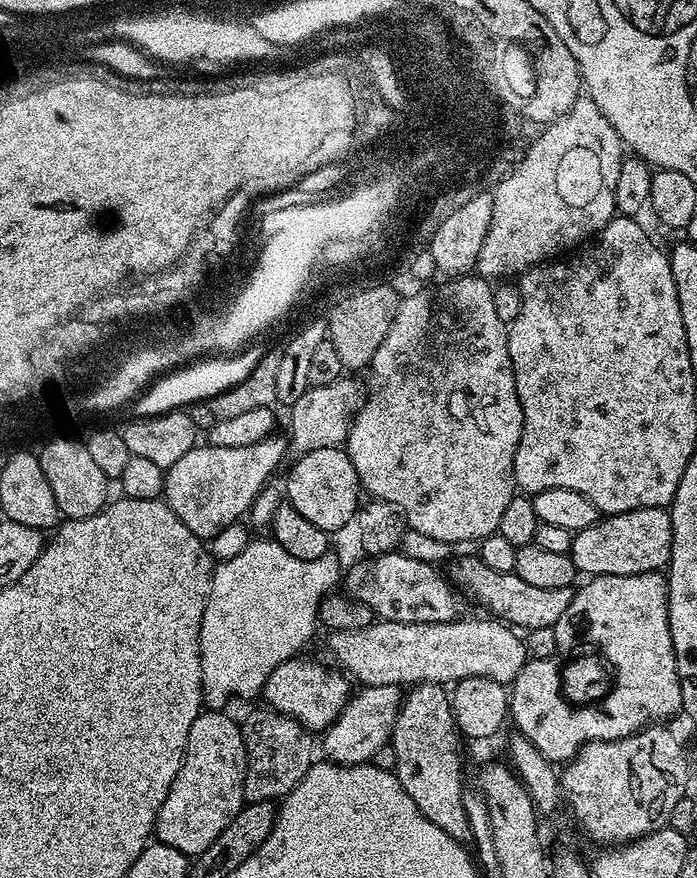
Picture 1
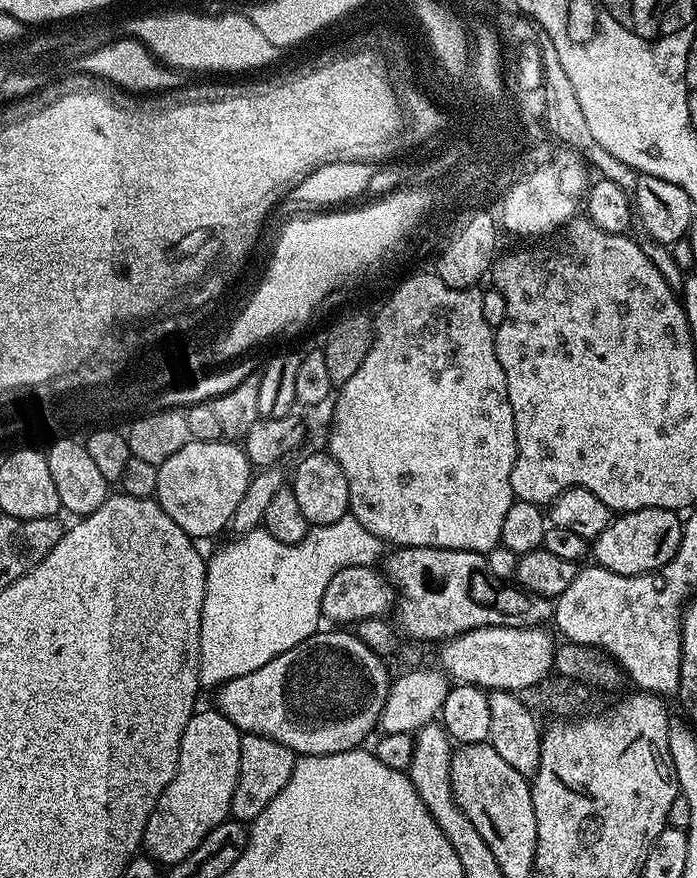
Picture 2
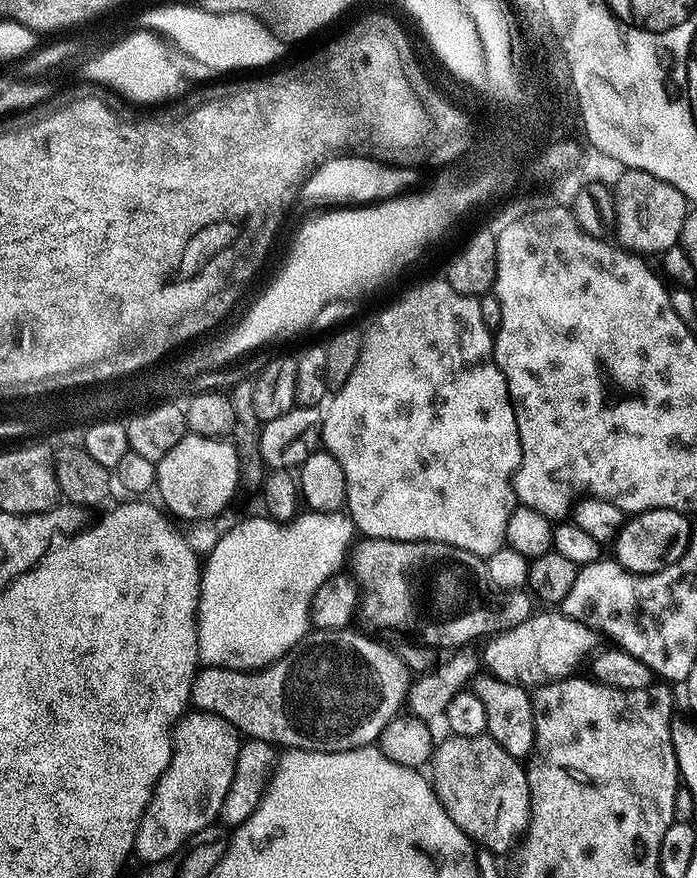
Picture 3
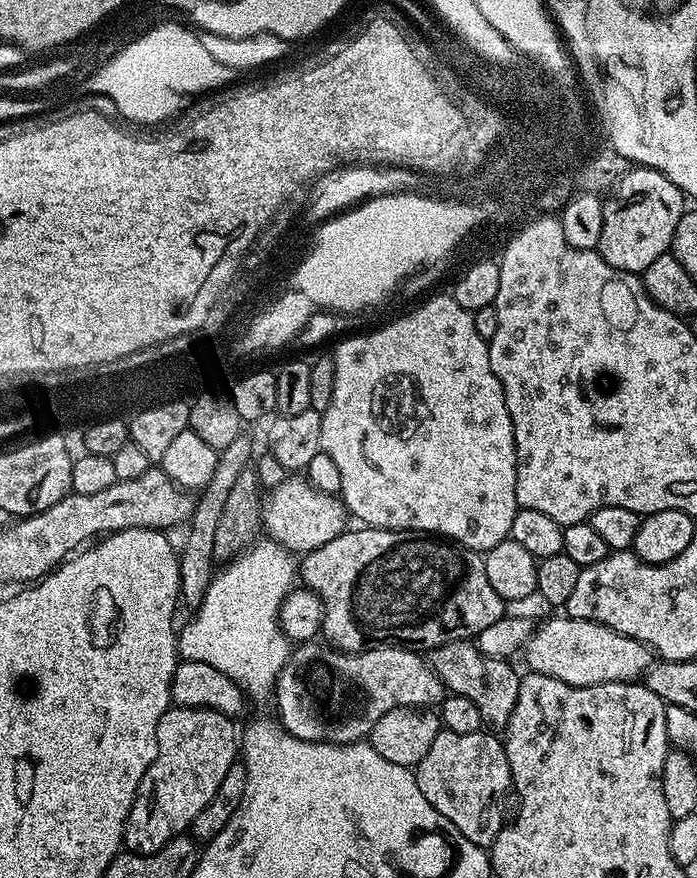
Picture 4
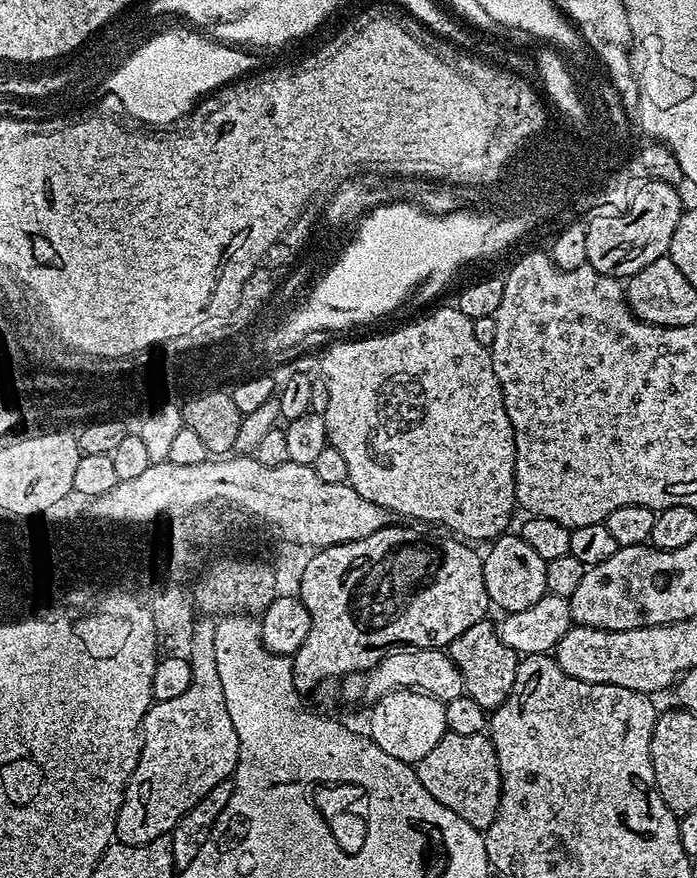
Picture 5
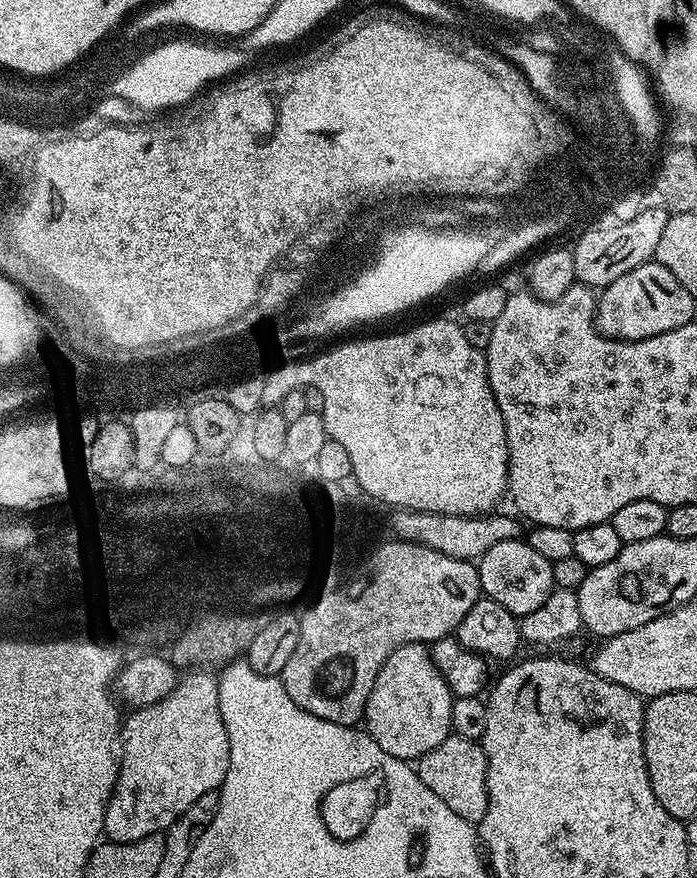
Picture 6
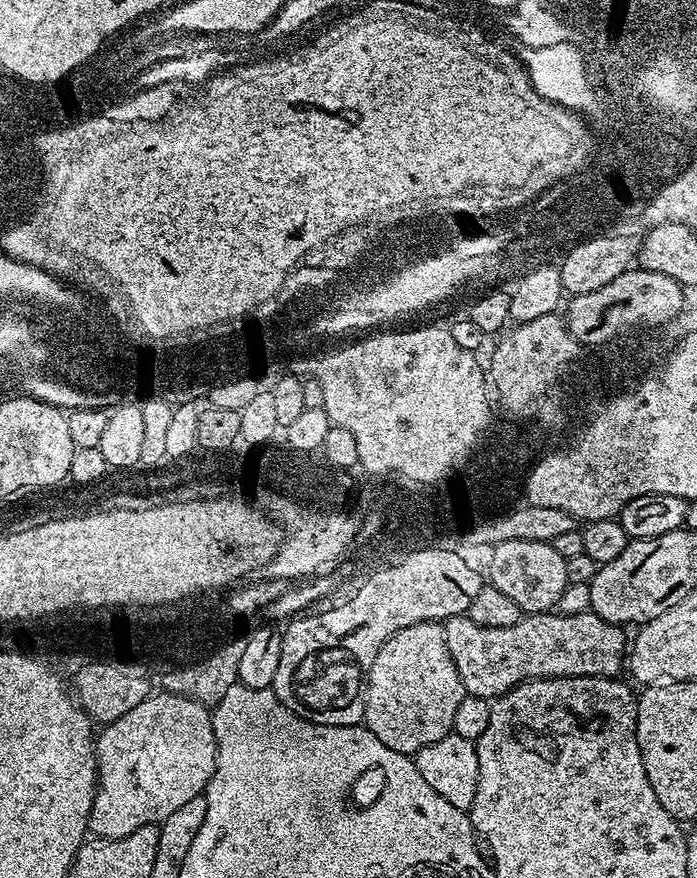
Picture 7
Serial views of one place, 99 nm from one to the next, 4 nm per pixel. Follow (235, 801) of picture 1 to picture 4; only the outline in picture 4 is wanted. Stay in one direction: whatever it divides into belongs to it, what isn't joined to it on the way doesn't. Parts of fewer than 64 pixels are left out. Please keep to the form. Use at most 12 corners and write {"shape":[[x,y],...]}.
{"shape":[[169,707],[123,847],[185,835],[238,760],[233,717]]}

